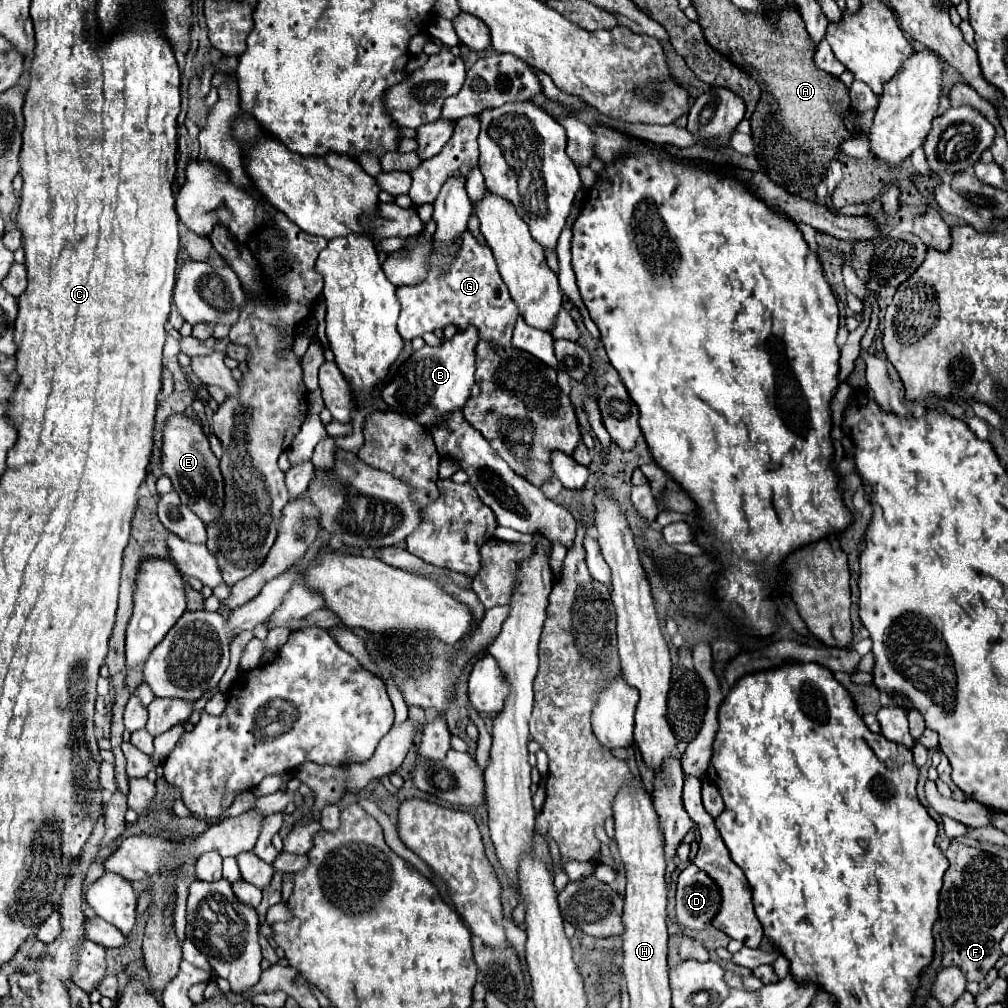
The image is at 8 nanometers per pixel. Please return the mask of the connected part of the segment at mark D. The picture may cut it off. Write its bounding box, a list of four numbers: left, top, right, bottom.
[676,864,720,930]

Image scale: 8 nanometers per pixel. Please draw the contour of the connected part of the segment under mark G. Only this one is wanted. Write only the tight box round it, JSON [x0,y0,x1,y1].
[396,232,520,346]

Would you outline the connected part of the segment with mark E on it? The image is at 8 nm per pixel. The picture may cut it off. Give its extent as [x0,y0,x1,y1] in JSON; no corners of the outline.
[160,414,224,524]

